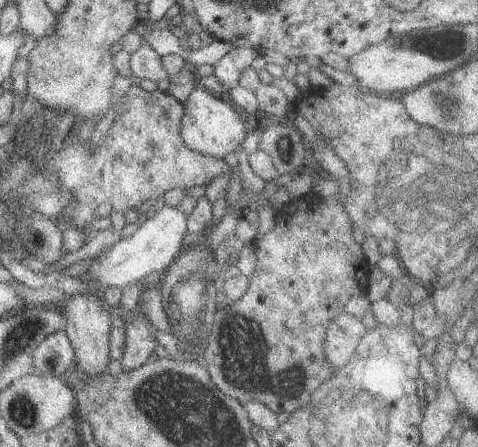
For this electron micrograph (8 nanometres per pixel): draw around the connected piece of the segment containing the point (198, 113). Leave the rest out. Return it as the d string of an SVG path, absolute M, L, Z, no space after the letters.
M198 84L181 104L183 114L179 121L179 132L182 143L205 156L223 159L230 151L235 152L251 124L224 96L213 94Z

